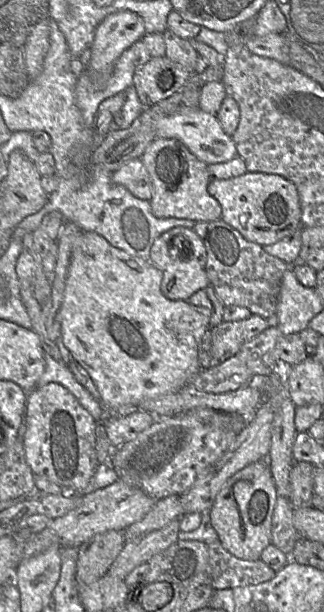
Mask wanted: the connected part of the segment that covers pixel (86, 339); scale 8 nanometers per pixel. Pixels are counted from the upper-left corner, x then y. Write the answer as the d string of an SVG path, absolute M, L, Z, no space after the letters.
M80 232L71 252L61 305L61 340L95 383L102 406L109 413L126 415L144 399L175 393L188 385L201 370L199 346L211 329L210 311L186 300L166 298L161 292L161 270L149 260L113 247L95 232Z

